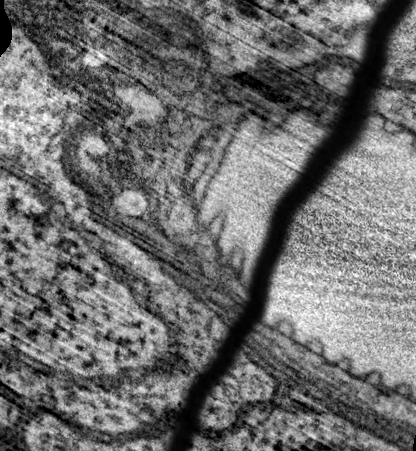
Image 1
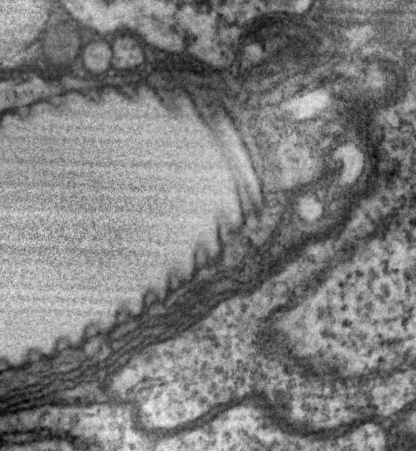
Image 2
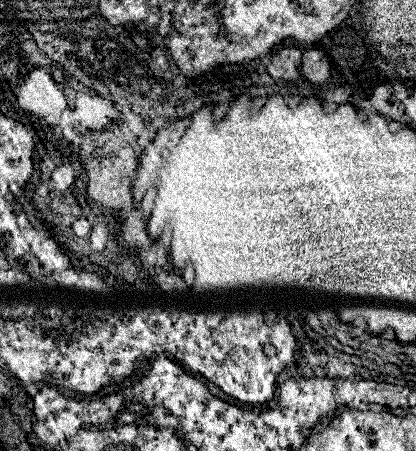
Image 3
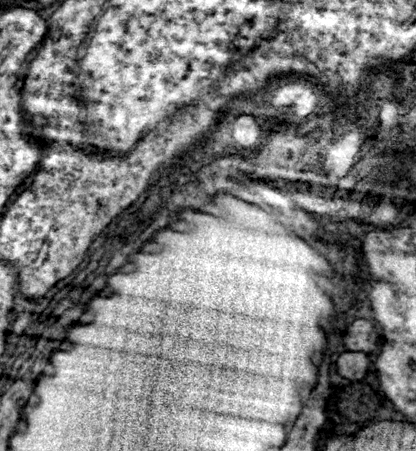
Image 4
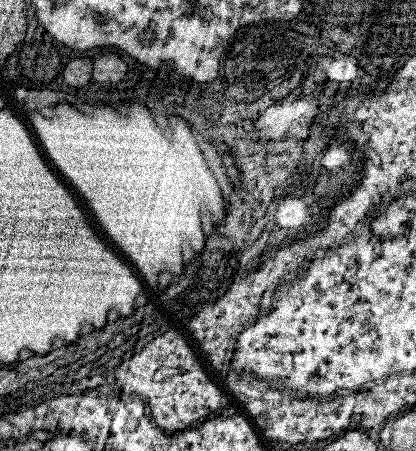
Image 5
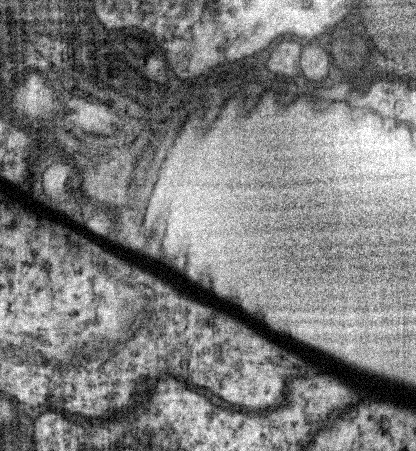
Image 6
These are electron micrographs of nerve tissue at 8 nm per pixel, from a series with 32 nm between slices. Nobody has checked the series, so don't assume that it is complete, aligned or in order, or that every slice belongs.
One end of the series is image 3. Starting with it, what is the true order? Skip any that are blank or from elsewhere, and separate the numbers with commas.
3, 6, 2, 4, 1, 5

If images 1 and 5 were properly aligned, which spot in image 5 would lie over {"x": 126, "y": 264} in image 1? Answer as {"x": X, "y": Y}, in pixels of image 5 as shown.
{"x": 283, "y": 279}

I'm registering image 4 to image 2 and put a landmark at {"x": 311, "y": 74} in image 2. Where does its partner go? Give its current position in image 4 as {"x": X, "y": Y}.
{"x": 376, "y": 151}

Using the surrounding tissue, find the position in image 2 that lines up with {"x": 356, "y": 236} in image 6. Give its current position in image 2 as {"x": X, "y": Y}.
{"x": 51, "y": 219}

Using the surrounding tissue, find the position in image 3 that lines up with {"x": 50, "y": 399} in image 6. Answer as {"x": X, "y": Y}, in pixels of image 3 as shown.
{"x": 49, "y": 376}

